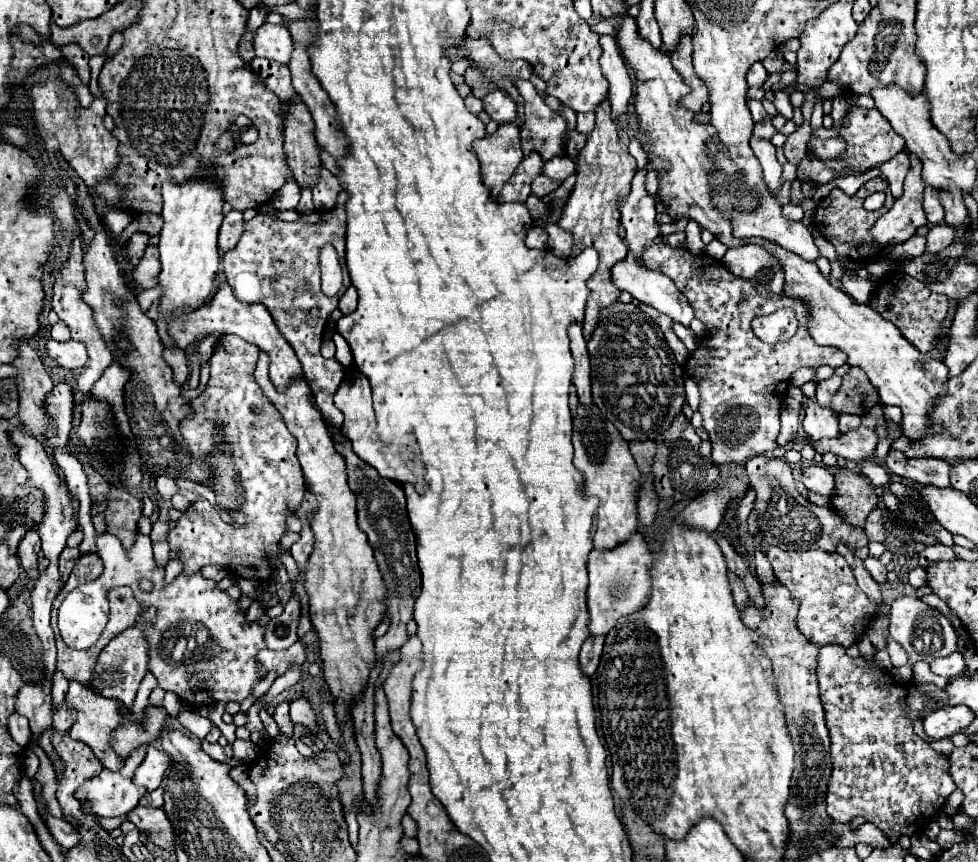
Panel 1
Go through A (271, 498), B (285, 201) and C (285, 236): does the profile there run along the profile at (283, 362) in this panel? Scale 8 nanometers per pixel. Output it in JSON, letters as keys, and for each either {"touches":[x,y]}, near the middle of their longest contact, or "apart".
{"A":{"touches":[241,338]},"B":"apart","C":{"touches":[275,324]}}

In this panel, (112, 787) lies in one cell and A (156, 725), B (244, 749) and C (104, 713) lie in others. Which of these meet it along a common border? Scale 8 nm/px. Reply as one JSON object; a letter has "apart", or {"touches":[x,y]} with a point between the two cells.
{"A":{"touches":[136,748]},"B":"apart","C":{"touches":[114,770]}}

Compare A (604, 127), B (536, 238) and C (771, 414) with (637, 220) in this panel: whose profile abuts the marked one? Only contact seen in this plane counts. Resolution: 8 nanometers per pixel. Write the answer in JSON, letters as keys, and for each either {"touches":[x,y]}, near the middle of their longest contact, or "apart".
{"A":{"touches":[619,207]},"B":"apart","C":{"touches":[644,248]}}

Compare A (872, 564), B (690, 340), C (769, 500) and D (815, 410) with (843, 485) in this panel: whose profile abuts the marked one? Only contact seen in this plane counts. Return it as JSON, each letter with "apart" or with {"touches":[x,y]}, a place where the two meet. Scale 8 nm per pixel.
{"A":"apart","B":"apart","C":{"touches":[844,520]},"D":"apart"}

